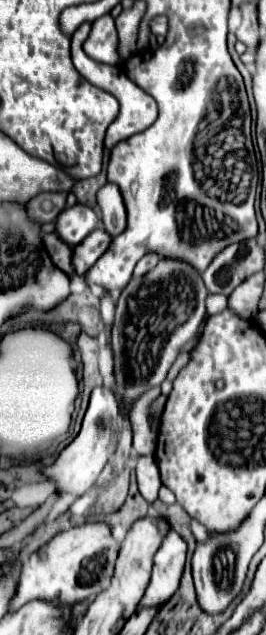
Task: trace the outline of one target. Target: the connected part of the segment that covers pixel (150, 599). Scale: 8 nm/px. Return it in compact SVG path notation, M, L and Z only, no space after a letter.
M170 529L154 555L152 577L136 611L164 605L172 597L172 593L178 589L184 563L186 563L186 543L176 531Z

